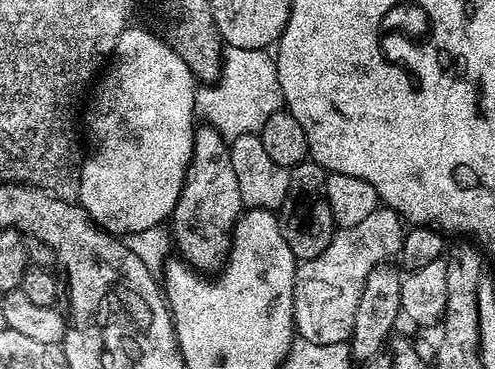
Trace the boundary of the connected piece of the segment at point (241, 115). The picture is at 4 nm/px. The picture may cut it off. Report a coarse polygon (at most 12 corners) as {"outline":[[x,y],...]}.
{"outline":[[227,48],[197,116],[225,139],[261,134],[283,105],[277,60]]}

